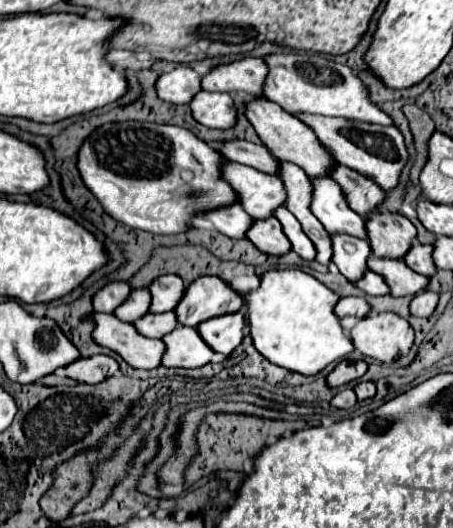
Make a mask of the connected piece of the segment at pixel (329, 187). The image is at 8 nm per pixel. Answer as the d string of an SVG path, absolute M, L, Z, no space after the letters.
M327 176L309 178L313 186L313 198L309 210L323 224L323 228L331 232L347 232L351 236L367 238L365 220L347 208L347 200L343 200L339 184Z

